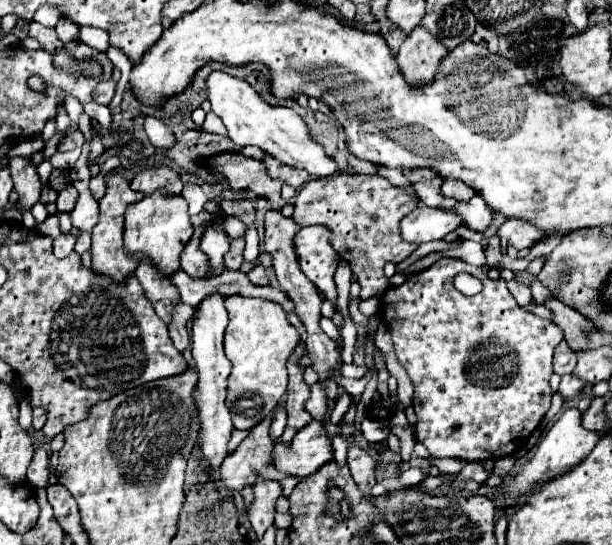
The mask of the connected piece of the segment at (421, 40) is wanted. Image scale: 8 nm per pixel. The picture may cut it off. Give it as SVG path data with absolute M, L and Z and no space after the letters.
M416 27L400 45L396 63L408 83L426 87L436 81L438 67L446 55L448 49L442 47L442 43L438 43L430 31Z

